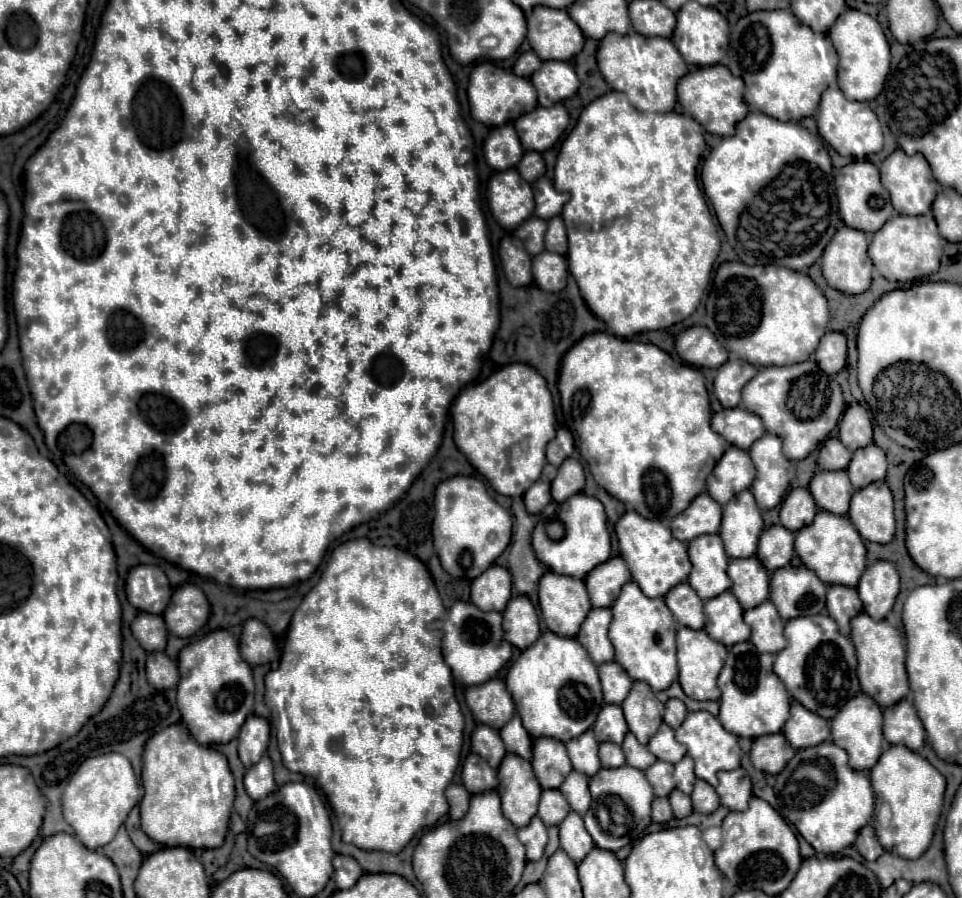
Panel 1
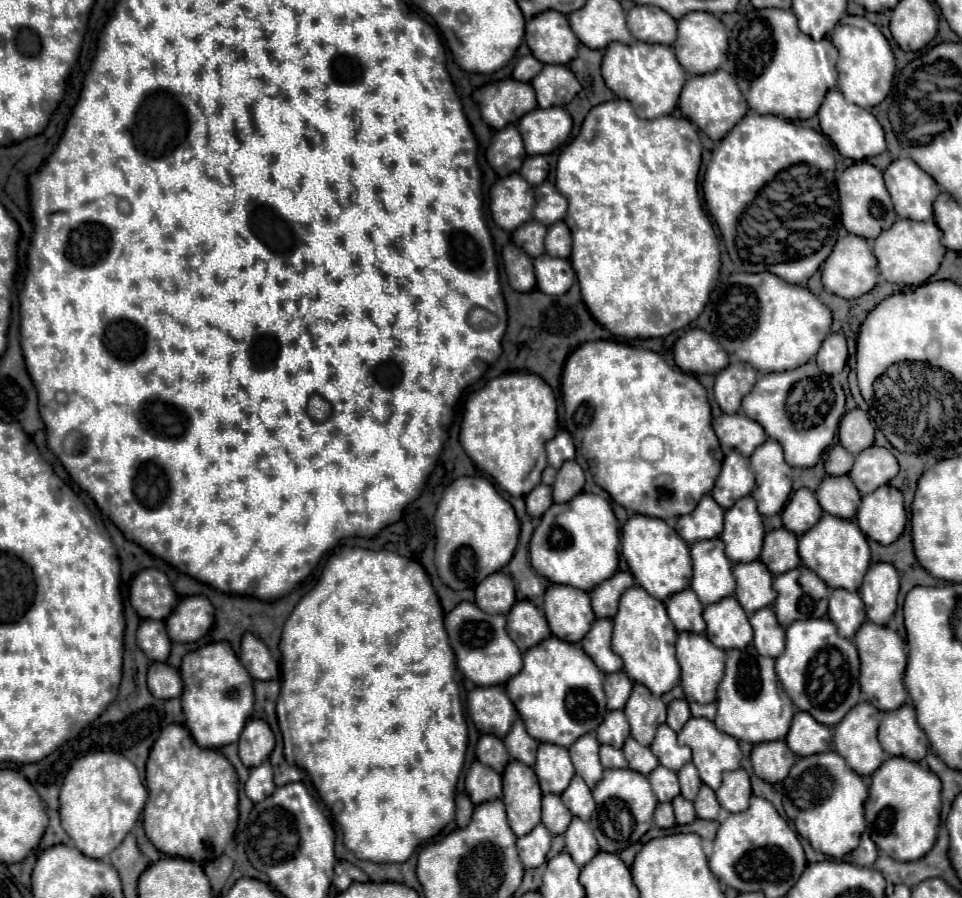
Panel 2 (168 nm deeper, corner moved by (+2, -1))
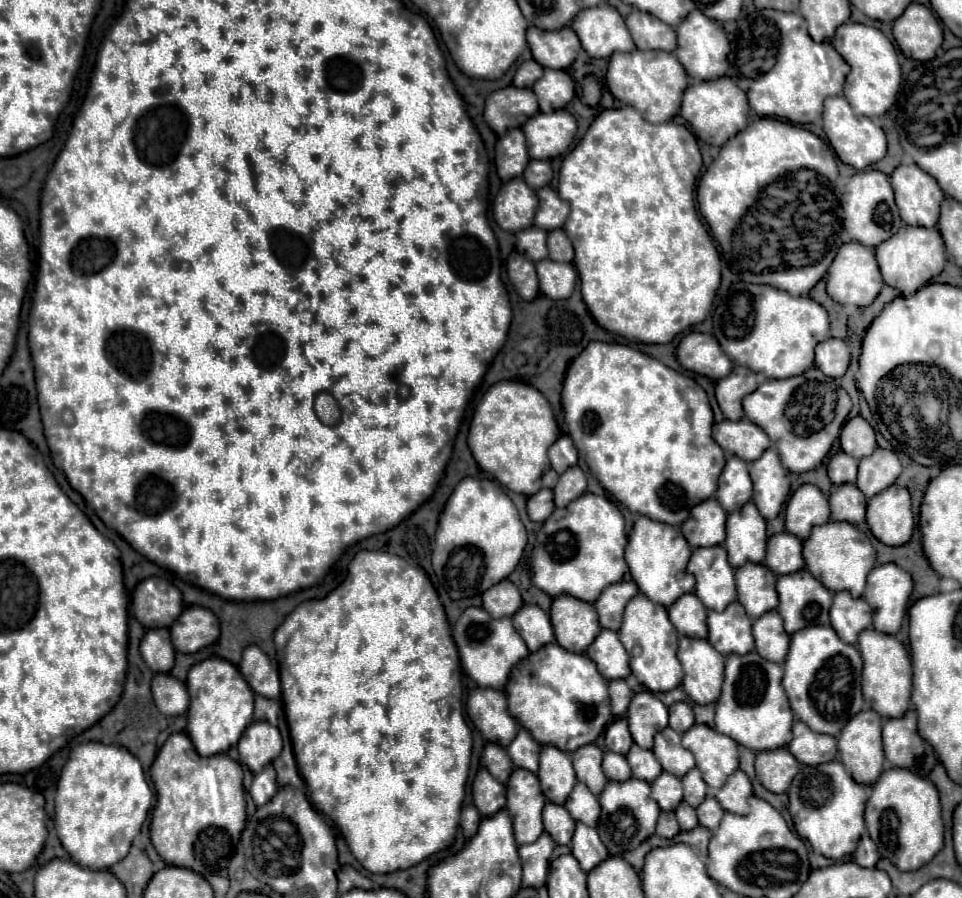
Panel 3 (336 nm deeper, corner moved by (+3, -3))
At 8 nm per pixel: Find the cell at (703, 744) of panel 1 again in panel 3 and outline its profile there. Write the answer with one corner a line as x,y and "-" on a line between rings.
705,724
691,726
683,734
681,744
695,754
697,768
711,790
723,786
727,776
739,768
737,742

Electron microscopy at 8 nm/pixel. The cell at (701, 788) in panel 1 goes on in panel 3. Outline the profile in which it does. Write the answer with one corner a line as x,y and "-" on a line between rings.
707,796
705,802
697,808
697,816
699,816
701,826
715,830
723,818
723,808
719,806
719,802
713,796

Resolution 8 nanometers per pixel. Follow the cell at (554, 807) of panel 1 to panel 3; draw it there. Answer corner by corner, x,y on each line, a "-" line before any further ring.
547,802
545,810
543,810
543,824
545,824
545,832
551,834
551,838
557,844
571,842
573,832
575,832
575,820
565,810
565,806
555,806
555,804

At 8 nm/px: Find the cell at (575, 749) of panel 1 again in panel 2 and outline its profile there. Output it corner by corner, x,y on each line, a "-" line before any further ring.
584,734
580,740
576,740
568,748
576,774
580,778
584,778
584,782
590,788
592,788
592,784
596,784
596,780
600,780
600,772
604,770
600,764
600,758
598,758
598,750
600,750
600,744
594,734

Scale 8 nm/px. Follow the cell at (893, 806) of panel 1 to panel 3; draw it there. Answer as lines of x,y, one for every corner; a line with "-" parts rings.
889,768
881,774
867,800
865,822
879,854
903,872
919,870
943,848
945,824
941,818
939,792
931,780
919,778
909,770

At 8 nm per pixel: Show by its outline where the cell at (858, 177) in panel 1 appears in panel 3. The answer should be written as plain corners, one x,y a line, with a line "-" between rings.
865,170
853,174
843,188
841,206
843,206
843,228
849,234
849,238
869,248
879,246
903,226
897,204
893,200
893,188
889,184
889,178
879,170

